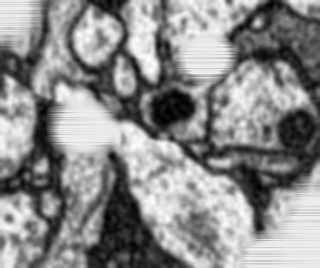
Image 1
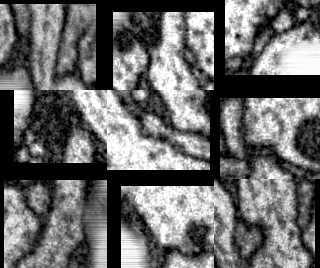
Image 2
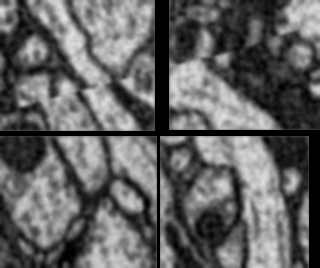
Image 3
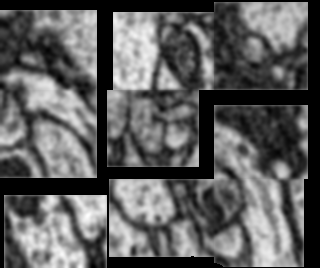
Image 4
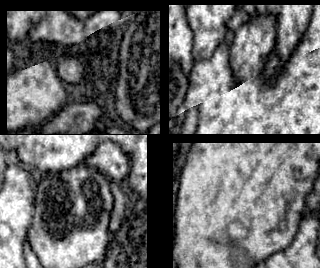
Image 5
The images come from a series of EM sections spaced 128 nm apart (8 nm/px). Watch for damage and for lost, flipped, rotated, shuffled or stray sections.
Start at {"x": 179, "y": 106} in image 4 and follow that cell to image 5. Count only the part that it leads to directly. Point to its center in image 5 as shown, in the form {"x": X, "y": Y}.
{"x": 57, "y": 27}

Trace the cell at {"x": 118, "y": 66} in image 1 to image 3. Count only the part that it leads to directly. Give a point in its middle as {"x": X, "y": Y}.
{"x": 179, "y": 158}

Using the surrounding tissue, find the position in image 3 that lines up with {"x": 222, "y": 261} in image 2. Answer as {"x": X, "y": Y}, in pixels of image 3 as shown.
{"x": 71, "y": 11}

